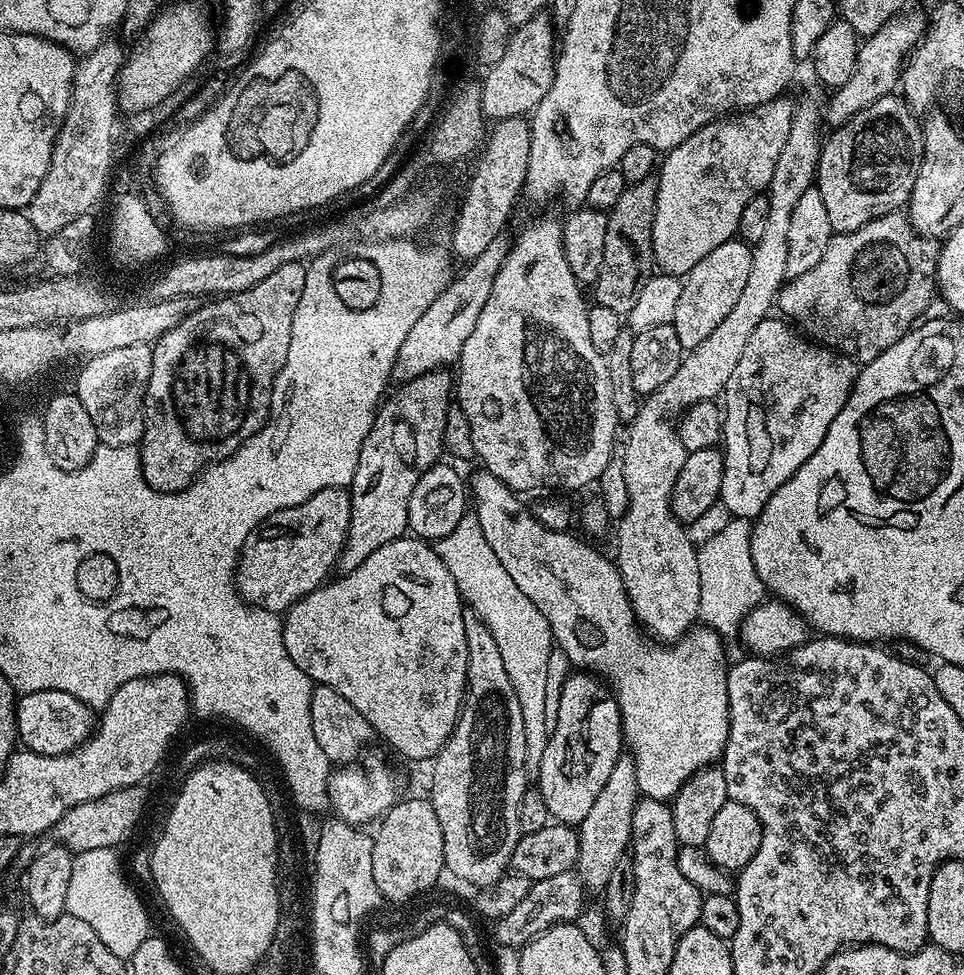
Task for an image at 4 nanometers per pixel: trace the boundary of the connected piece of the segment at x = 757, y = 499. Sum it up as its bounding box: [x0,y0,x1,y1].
[719,318,861,521]

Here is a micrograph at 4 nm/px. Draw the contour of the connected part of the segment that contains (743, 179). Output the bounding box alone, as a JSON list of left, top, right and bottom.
[652,96,796,277]

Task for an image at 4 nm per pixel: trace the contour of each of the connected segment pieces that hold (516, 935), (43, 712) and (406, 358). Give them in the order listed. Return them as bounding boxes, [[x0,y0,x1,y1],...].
[[495,870,586,950],[16,690,98,756],[392,238,510,382]]

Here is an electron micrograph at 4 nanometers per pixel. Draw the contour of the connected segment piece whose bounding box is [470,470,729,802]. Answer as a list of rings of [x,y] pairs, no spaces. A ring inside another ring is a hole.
[[[477,470],[473,474],[472,480],[470,476],[470,496],[474,501],[474,515],[478,518],[482,526],[482,532],[486,534],[486,542],[490,542],[490,550],[494,550],[494,554],[498,557],[498,562],[502,562],[502,567],[506,570],[506,574],[510,574],[510,578],[514,578],[514,582],[518,585],[518,590],[522,590],[522,594],[526,594],[526,598],[530,598],[530,602],[534,602],[534,606],[538,606],[538,610],[542,610],[544,617],[548,619],[548,625],[552,631],[552,639],[555,647],[565,652],[566,658],[572,666],[583,670],[589,674],[595,674],[605,681],[613,696],[618,702],[618,710],[620,711],[620,725],[624,728],[624,744],[627,751],[634,754],[636,762],[635,778],[638,780],[639,790],[645,799],[671,801],[676,796],[678,789],[689,780],[698,770],[711,767],[717,763],[723,755],[726,740],[729,736],[729,694],[728,694],[728,661],[726,662],[726,654],[724,652],[725,643],[723,637],[717,635],[715,631],[707,626],[698,626],[687,633],[683,639],[675,641],[673,646],[669,646],[655,639],[652,639],[638,623],[636,612],[632,609],[632,603],[628,601],[628,595],[624,589],[624,583],[620,577],[620,571],[617,570],[615,563],[611,559],[608,560],[596,548],[591,548],[587,544],[587,539],[579,540],[576,536],[571,536],[571,531],[561,530],[559,528],[546,528],[544,523],[536,516],[535,511],[531,507],[527,508],[523,504],[521,497],[508,488],[501,480],[494,478],[494,474]]]

